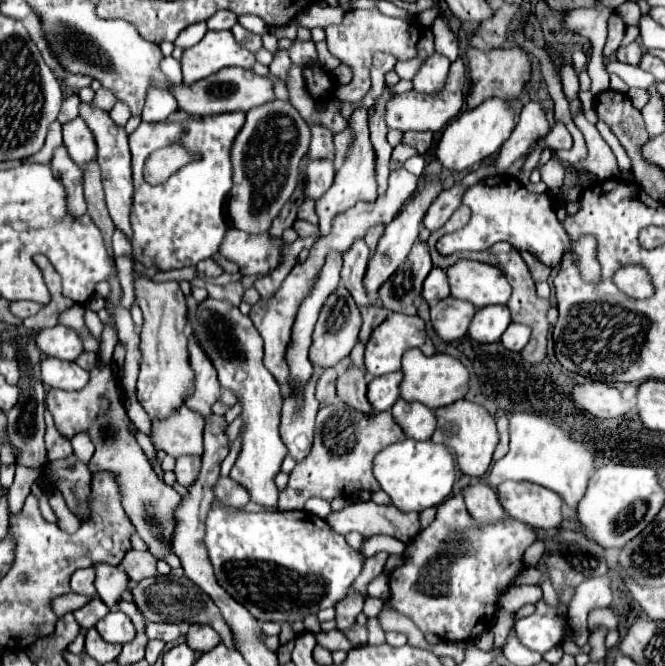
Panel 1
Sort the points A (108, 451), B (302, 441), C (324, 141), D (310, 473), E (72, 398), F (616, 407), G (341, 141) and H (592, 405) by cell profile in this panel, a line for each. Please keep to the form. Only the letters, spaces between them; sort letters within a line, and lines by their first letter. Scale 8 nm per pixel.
A E
B
C
D
F H
G

